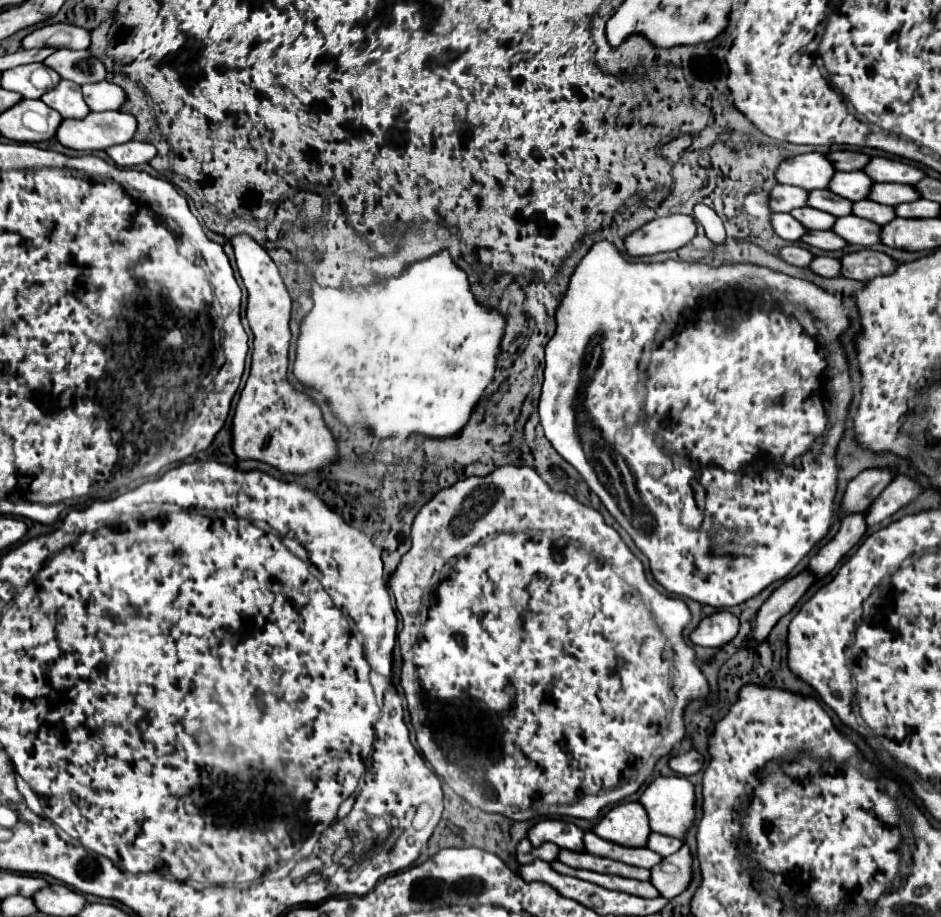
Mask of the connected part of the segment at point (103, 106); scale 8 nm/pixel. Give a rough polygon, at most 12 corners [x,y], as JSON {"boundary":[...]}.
{"boundary":[[109,81],[83,85],[91,111],[121,109],[127,93]]}

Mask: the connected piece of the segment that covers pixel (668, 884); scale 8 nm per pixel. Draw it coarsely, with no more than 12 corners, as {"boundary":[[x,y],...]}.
{"boundary":[[683,845],[651,869],[663,897],[683,893],[693,879],[691,849]]}

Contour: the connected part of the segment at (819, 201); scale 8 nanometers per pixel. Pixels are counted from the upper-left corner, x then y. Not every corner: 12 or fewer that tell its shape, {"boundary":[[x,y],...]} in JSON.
{"boundary":[[829,191],[809,193],[809,205],[835,217],[851,215],[853,201]]}

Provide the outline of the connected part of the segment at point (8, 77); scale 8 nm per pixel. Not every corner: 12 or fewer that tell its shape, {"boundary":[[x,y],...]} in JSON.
{"boundary":[[43,63],[19,65],[3,73],[3,89],[25,99],[41,99],[45,91],[33,87],[31,73]]}

